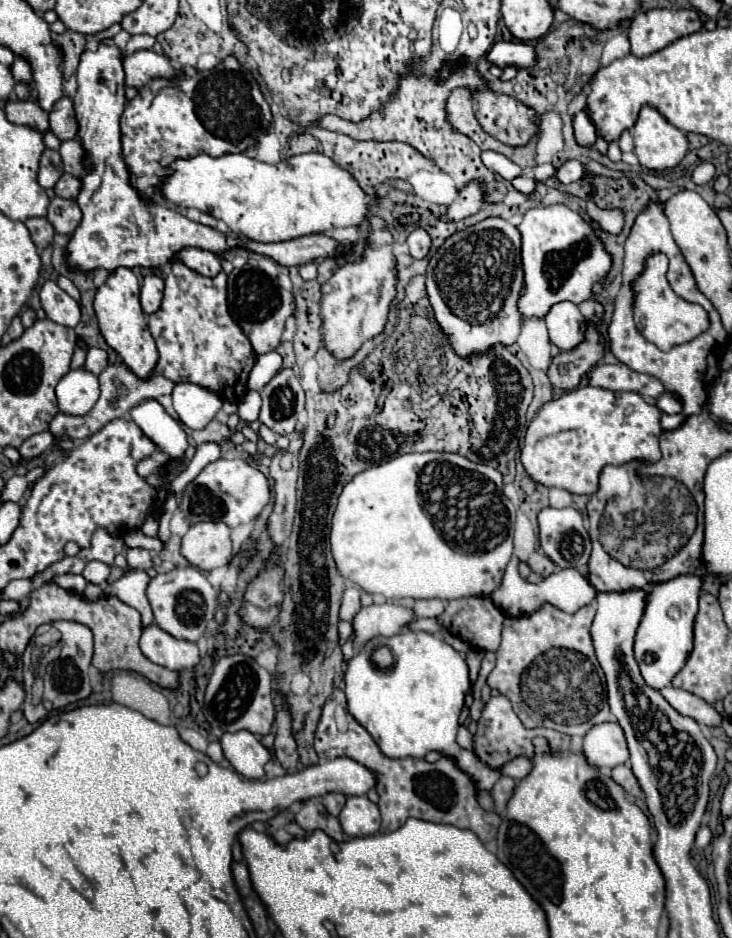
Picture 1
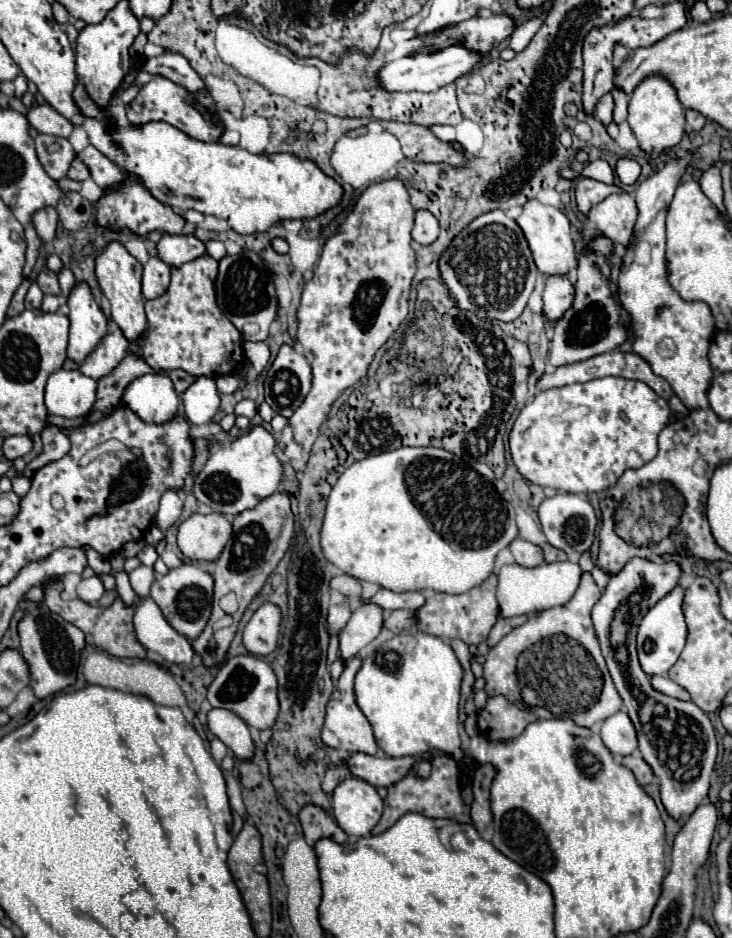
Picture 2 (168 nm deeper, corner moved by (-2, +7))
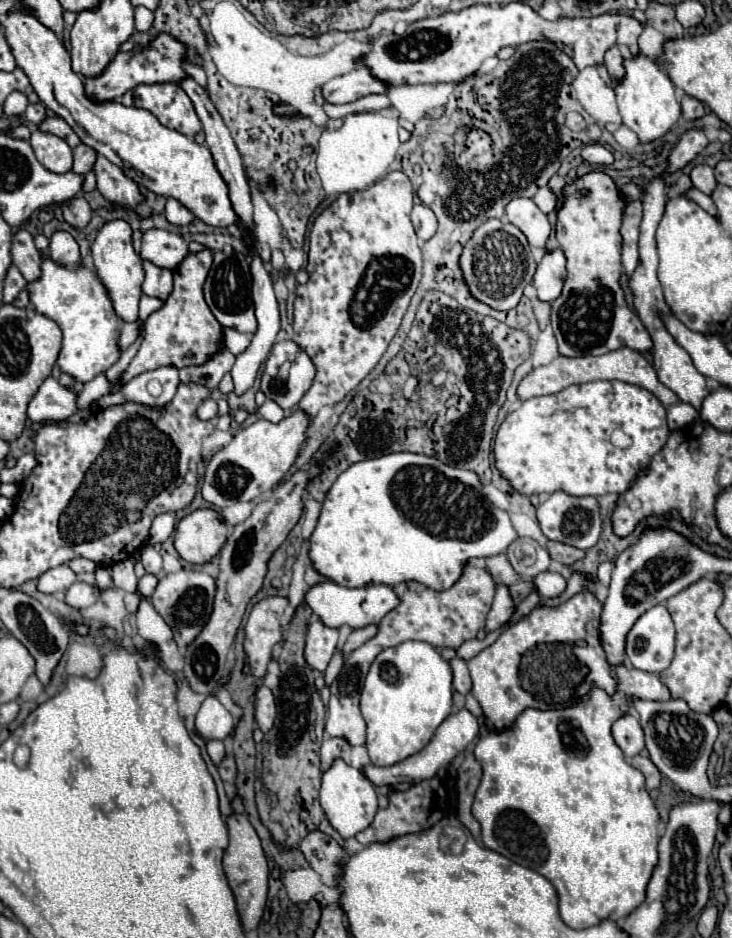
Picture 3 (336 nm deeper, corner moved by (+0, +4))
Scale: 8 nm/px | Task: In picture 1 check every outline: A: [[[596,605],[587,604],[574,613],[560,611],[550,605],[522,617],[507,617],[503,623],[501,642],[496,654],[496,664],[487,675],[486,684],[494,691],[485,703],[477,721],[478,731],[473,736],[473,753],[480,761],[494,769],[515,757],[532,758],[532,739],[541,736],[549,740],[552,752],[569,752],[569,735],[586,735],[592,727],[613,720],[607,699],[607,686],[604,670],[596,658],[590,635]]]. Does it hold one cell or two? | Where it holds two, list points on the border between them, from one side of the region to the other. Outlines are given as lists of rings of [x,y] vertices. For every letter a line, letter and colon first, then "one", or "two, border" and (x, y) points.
A: two, border (494, 693), (501, 693), (509, 700), (513, 711), (527, 727), (545, 726), (568, 735)

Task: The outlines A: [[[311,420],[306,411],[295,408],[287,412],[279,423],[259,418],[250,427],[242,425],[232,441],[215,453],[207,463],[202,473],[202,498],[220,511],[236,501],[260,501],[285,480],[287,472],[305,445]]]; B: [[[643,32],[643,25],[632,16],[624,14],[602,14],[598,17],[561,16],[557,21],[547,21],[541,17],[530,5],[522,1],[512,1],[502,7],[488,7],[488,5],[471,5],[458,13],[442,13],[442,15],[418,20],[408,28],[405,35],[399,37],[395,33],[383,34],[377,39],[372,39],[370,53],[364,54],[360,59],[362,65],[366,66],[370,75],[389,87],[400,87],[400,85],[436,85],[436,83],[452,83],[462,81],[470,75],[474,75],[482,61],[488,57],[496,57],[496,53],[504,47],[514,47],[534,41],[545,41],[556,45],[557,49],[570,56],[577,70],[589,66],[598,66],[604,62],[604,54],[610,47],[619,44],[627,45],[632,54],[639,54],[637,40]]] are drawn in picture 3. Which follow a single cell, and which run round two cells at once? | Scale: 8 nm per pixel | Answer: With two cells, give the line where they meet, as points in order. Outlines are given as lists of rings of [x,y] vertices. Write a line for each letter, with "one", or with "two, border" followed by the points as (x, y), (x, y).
A: one
B: one

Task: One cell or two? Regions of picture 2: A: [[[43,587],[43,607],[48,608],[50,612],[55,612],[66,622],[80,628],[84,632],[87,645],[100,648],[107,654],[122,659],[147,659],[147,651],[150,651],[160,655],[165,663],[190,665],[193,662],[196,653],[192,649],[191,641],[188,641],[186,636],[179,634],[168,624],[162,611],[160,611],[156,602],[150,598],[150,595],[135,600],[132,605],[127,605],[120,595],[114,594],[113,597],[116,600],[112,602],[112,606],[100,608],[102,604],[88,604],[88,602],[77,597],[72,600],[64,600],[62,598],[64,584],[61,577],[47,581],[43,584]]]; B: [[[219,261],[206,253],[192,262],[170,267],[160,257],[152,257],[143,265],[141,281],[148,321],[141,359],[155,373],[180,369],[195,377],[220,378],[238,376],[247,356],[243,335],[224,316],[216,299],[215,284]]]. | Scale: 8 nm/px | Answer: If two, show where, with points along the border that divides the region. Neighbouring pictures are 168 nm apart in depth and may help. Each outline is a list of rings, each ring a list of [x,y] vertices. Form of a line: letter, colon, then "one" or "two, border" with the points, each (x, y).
A: two, border (135, 603), (132, 618), (133, 630), (135, 638), (146, 651)
B: two, border (171, 267), (170, 281), (166, 289), (158, 297), (145, 301)

